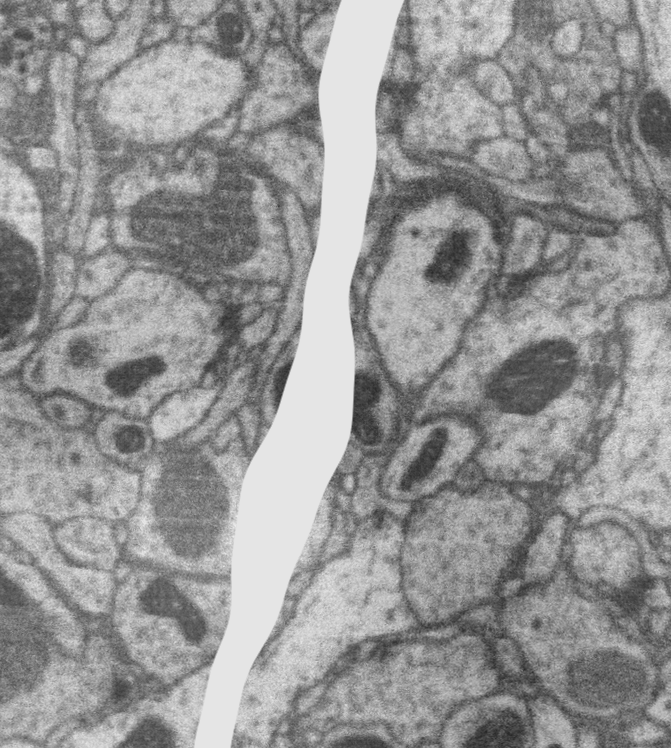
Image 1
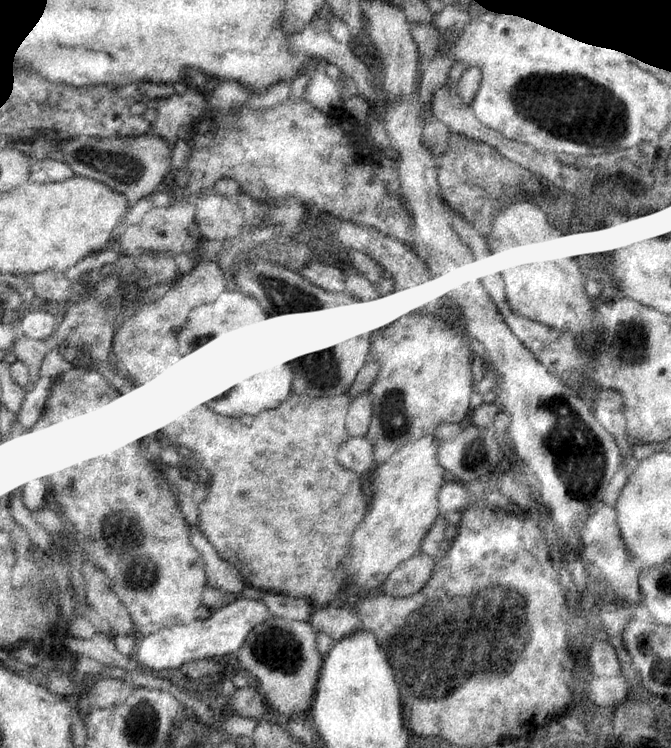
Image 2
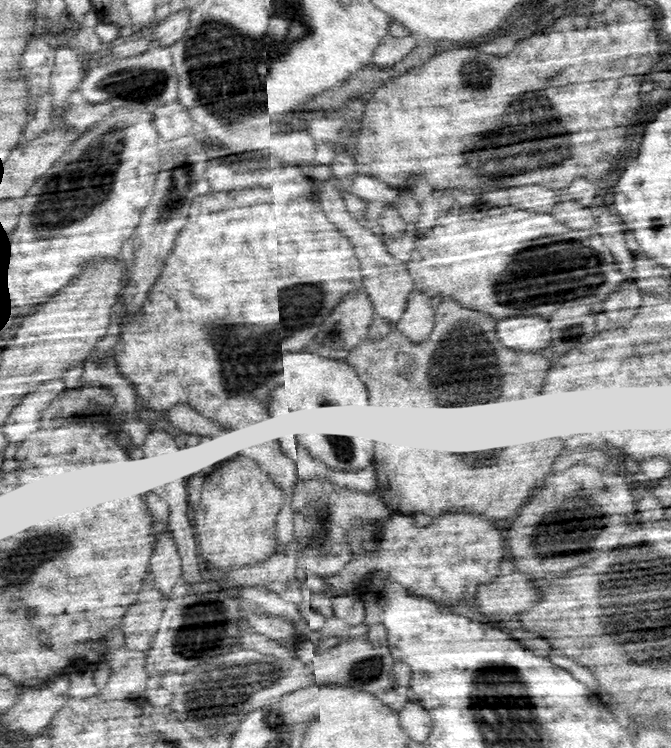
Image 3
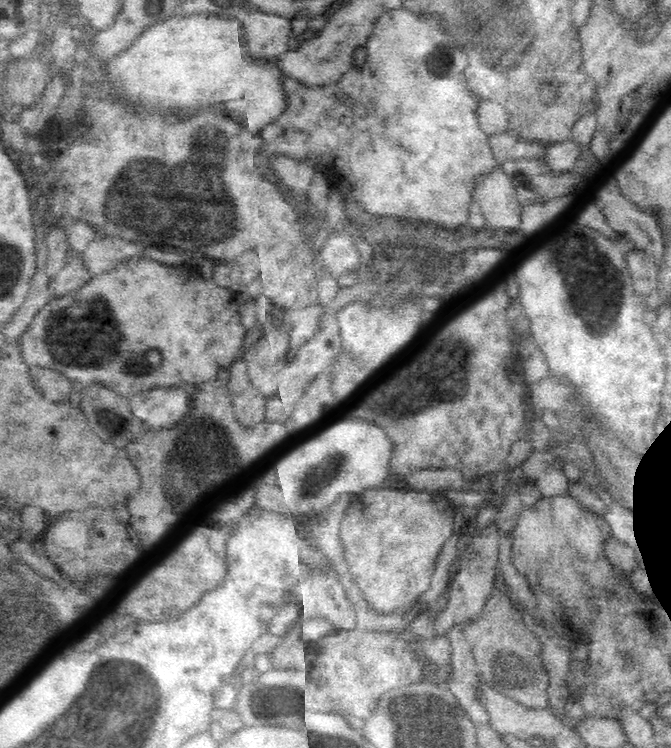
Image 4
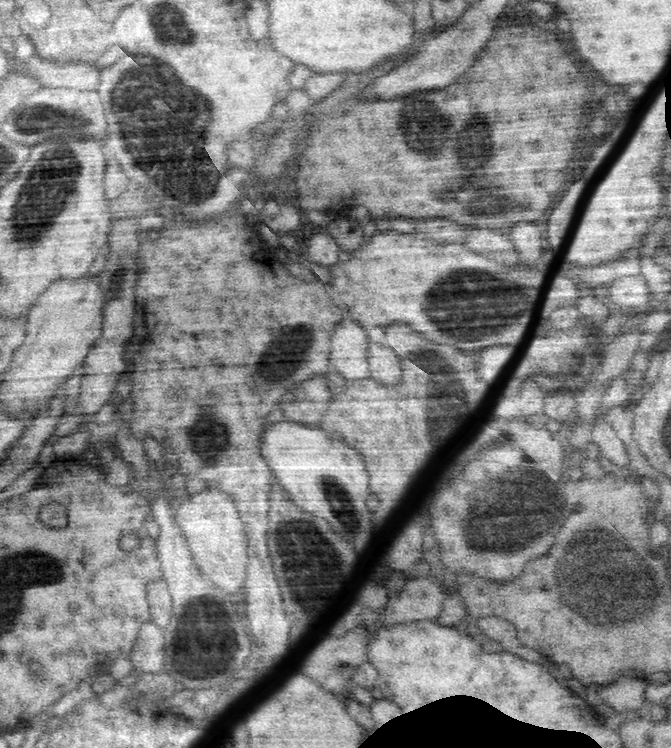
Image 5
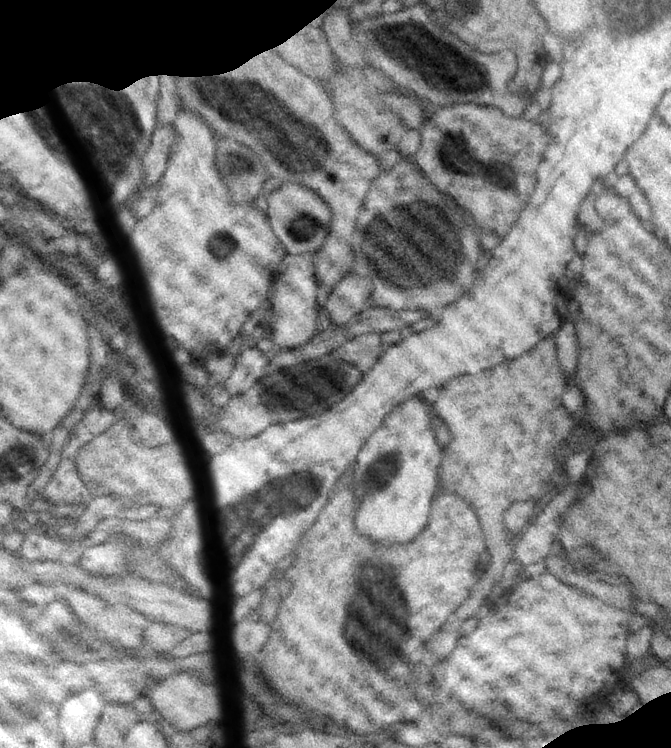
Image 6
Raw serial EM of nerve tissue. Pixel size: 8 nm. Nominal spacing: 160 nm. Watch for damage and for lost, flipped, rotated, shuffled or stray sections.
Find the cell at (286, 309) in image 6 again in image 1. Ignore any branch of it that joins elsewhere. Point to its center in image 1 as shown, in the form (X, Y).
(178, 414)

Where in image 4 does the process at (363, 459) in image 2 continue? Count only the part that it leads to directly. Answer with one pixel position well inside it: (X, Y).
(248, 405)

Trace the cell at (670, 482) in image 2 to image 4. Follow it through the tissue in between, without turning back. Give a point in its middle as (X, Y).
(187, 62)

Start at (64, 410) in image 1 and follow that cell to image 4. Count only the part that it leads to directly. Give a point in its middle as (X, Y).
(53, 386)

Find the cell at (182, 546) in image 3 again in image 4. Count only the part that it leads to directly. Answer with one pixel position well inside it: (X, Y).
(465, 677)

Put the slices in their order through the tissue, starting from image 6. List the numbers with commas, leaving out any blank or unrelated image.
6, 1, 4, 3, 5, 2

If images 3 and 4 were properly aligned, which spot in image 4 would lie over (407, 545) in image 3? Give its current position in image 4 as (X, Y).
(223, 551)

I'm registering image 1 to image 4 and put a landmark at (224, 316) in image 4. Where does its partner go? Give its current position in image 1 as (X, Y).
(228, 329)

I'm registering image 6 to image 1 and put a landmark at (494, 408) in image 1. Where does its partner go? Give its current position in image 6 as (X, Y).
(388, 525)

